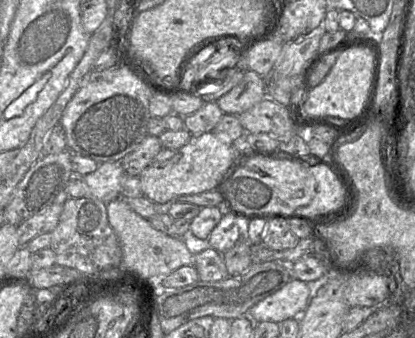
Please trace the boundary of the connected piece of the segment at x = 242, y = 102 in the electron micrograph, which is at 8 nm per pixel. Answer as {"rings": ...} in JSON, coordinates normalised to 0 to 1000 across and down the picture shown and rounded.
{"rings":[[[598,207],[581,243],[533,284],[520,305],[540,337],[578,340],[639,287],[639,249],[631,228]]]}

